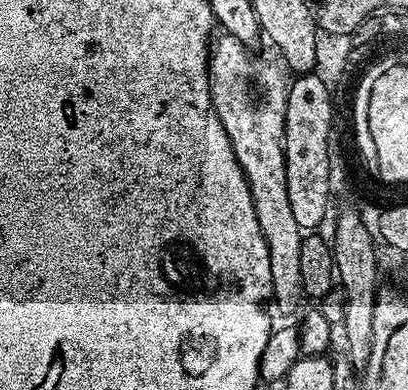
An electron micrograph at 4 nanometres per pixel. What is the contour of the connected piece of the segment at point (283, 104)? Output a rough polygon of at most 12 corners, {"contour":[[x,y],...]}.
{"contour":[[239,38],[210,97],[250,187],[280,311],[304,300],[286,181],[291,73]]}

